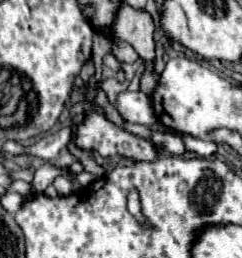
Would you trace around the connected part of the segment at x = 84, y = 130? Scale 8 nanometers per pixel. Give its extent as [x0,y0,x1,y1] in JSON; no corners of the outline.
[75,109,161,161]

